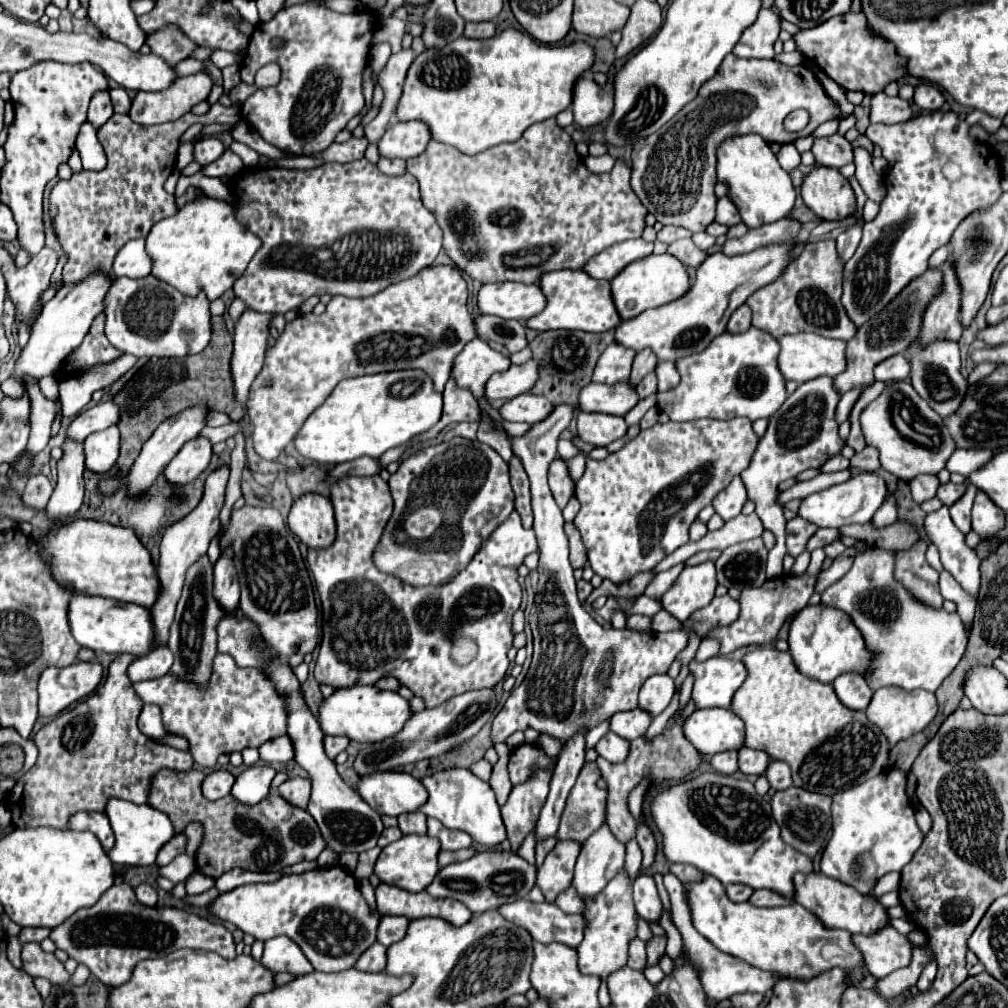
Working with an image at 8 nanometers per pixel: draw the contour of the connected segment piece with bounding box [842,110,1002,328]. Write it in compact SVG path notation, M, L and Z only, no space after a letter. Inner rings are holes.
M950 110L924 112L898 124L870 124L866 136L882 148L882 154L888 160L888 172L884 176L886 202L882 202L880 212L872 222L864 222L860 246L844 266L842 304L856 328L884 310L914 278L928 270L930 254L950 242L956 226L966 216L996 204L1002 194L998 152L994 152L994 148L984 142L972 140L968 136L966 120L960 120Z

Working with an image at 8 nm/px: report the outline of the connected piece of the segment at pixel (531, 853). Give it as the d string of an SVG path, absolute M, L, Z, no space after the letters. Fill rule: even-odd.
M534 832L530 834L530 838L526 838L526 842L520 846L520 850L518 850L518 854L522 856L522 858L526 858L532 866L536 865L535 863L535 846L536 842L534 842Z

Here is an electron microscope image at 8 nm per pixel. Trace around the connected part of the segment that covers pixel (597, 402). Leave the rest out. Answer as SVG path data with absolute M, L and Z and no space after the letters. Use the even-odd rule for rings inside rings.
M590 382L578 394L578 406L582 412L604 412L624 416L630 408L636 406L636 402L638 394L628 382L622 382L618 386Z

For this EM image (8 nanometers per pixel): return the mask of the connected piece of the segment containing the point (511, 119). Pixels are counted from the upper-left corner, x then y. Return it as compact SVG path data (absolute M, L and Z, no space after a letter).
M508 28L486 40L460 36L442 48L426 48L416 56L408 68L394 120L420 120L428 124L436 142L454 146L466 156L474 156L496 144L516 142L528 126L566 110L572 102L572 86L576 78L590 68L592 60L592 48L584 42L574 42L570 46L548 46L536 42L516 28Z

